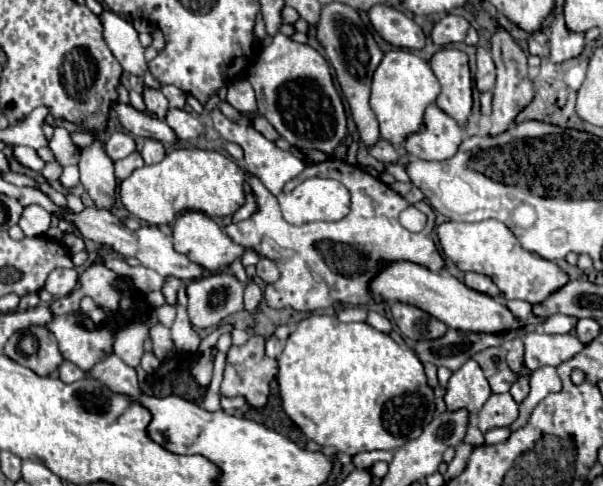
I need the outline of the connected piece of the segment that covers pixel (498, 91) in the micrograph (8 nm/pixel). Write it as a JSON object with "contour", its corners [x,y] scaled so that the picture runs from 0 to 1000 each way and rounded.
{"contour":[[[823,53],[823,66],[813,78],[813,107],[816,107],[816,123],[823,132],[823,177],[816,185],[819,202],[816,202],[816,239],[813,239],[816,243],[813,276],[819,280],[819,276],[842,267],[842,259],[852,251],[859,230],[886,202],[886,181],[876,160],[872,111],[859,99],[852,78],[833,53]]]}

